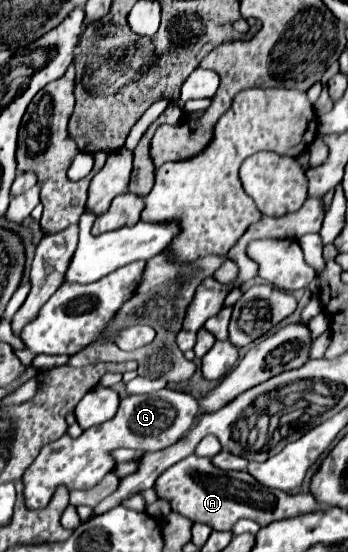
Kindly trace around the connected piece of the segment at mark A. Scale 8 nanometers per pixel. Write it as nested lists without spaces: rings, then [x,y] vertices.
[[[192,454],[162,472],[154,484],[154,490],[160,500],[170,502],[172,512],[184,514],[192,522],[208,524],[212,530],[218,532],[232,530],[232,526],[240,518],[254,520],[260,528],[264,528],[276,520],[296,518],[308,512],[322,510],[322,506],[310,494],[288,494],[266,488],[262,484],[258,484],[256,488],[256,484],[258,482],[248,472],[224,472],[212,466],[210,458],[200,458]]]

